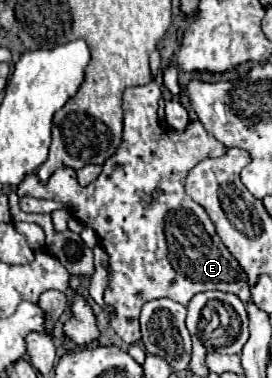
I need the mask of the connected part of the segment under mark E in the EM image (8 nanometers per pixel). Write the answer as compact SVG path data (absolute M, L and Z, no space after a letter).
M149 81L147 85L129 87L123 93L123 109L125 109L125 127L123 127L123 141L115 155L103 163L101 175L81 187L77 181L77 173L71 167L61 167L51 175L47 183L39 183L37 173L27 175L23 183L17 187L19 197L41 197L41 199L53 199L69 207L71 215L91 227L99 235L99 245L109 255L109 267L111 267L111 281L105 291L105 301L115 307L115 317L111 319L111 327L125 343L137 343L141 339L139 333L139 311L143 303L159 297L169 297L181 305L187 305L189 299L195 293L201 291L225 291L237 295L243 303L251 299L247 275L241 271L237 259L227 251L219 235L215 233L215 225L211 223L205 209L195 203L185 193L185 177L191 171L195 163L207 157L217 158L226 153L227 148L213 135L205 131L205 127L199 121L189 121L185 131L175 131L169 127L163 127L159 123L157 113L157 101L161 98L161 87L155 81Z

